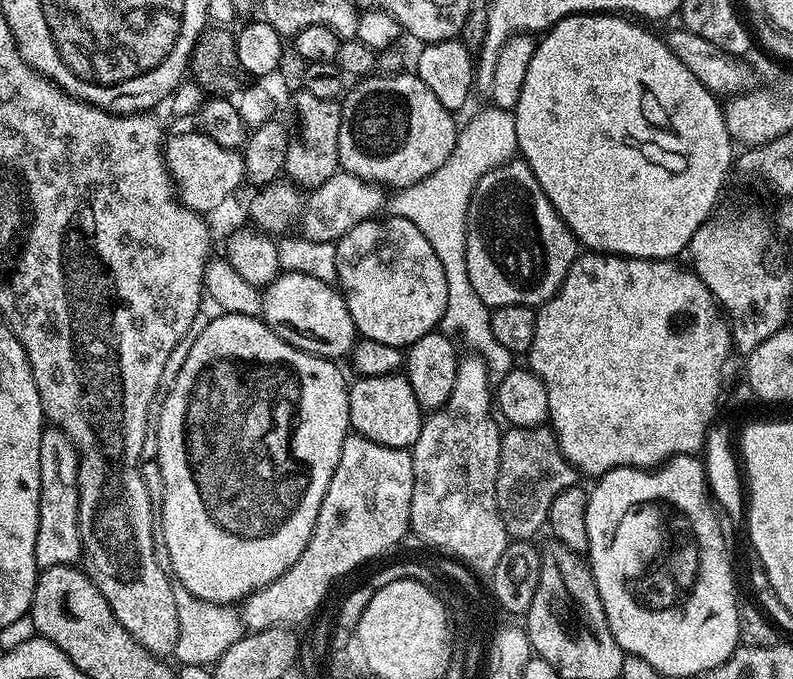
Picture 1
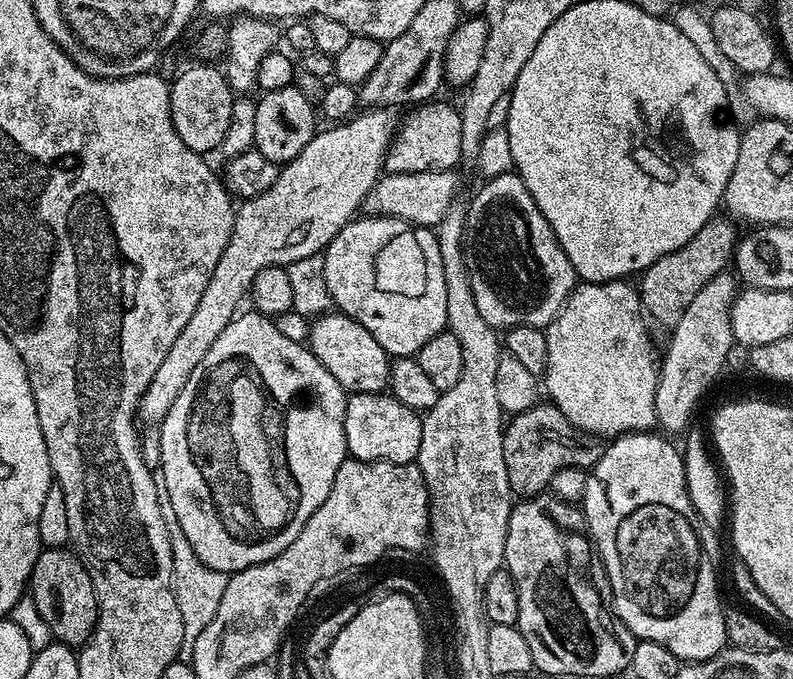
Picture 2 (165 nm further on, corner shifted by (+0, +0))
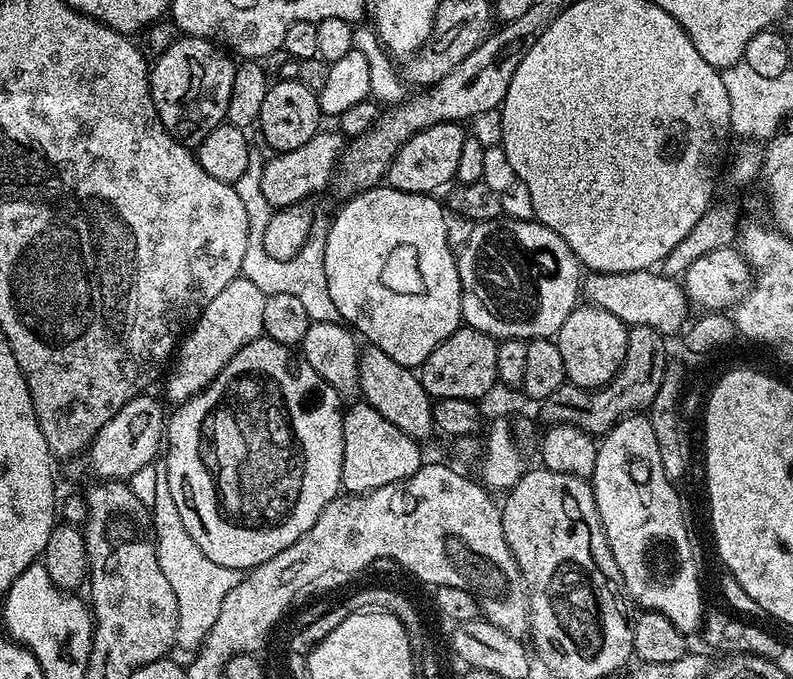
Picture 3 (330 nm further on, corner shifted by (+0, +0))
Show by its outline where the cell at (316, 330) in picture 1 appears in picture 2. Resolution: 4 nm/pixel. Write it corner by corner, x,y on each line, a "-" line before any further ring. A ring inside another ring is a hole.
339,310
317,316
310,324
310,347
320,359
322,366
334,374
334,378
344,387
345,393
384,392
390,384
390,357
374,342
374,334
366,330
356,320
351,320

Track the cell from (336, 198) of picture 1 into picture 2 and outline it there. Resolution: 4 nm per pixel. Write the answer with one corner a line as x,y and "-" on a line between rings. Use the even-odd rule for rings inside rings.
459,171
446,172
388,172
366,194
362,208
368,216
392,216
395,220
404,220
407,224
416,224
420,228
435,229
446,218
446,214
457,203
456,191
460,188

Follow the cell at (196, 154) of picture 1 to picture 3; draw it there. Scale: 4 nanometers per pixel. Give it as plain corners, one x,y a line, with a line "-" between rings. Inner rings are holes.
321,130
314,134
314,138
310,138
310,142
298,146
298,150
269,155
265,159
262,170
262,182
260,183
262,200
269,204
269,209
279,210
299,205
304,202
300,200
322,191
331,180
333,183
345,148
345,137
341,136
339,131

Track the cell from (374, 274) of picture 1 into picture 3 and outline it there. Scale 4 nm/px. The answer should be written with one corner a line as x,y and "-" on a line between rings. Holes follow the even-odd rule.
377,186
368,188
365,192
357,192
344,204
344,209
332,220
332,225
326,228
326,283
330,286
330,298
334,298
334,306
338,306
338,314
345,325
351,326
361,337
368,339
367,343
373,348
382,350
382,354
390,354
394,362
413,370
430,358
430,354
443,340
450,338
454,330
462,324
462,305
460,302
460,272
456,268
457,257
452,256
452,248
448,245
448,228
444,225
443,203
436,201
437,197
423,192
403,192
397,188

